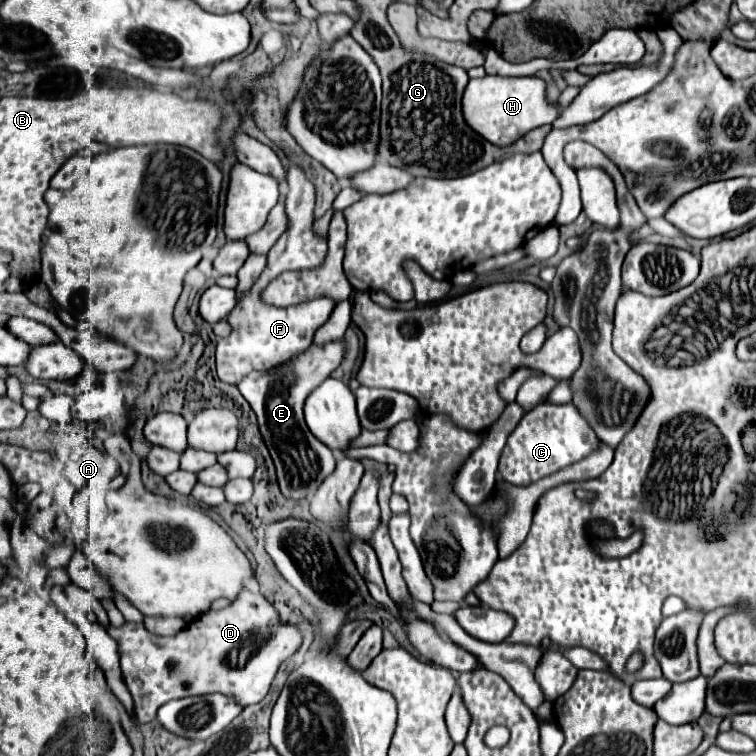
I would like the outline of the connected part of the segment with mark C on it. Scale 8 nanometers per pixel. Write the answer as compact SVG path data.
M539 404L535 410L527 412L517 428L509 434L499 460L499 476L515 486L529 486L543 476L549 476L567 464L573 464L589 456L599 444L599 438L589 428L585 418L573 404Z

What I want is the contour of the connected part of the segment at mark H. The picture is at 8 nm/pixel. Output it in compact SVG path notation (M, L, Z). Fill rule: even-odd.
M483 76L469 80L463 92L463 118L467 126L479 132L487 142L495 146L509 146L529 130L551 124L559 116L557 104L549 104L545 98L545 82L535 76L527 78L505 78L505 76Z

